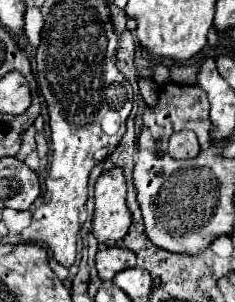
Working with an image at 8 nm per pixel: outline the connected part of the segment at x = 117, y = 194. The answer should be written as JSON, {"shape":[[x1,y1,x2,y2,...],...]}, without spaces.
{"shape":[[110,168,96,180,96,210,92,218,92,234,102,246,118,246,126,236,132,214,126,206,126,182,122,168]]}

